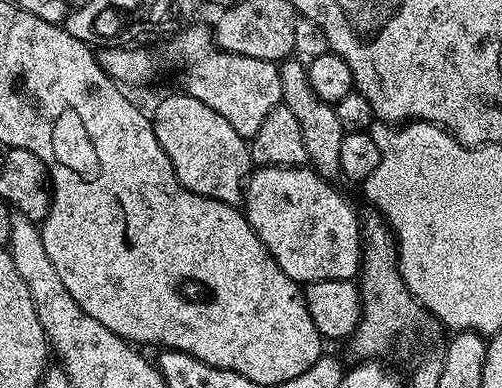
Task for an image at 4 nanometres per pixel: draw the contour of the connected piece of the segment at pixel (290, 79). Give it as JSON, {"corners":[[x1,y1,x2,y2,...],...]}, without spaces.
{"corners":[[290,58,279,64,281,70,281,103,295,114,299,121,299,130,303,130,303,146,307,146,308,163,314,172,326,178,336,177,341,171,339,166,339,146,343,146,345,129,341,127,334,105,323,102,319,94,311,88,307,78,307,67,300,59]]}

